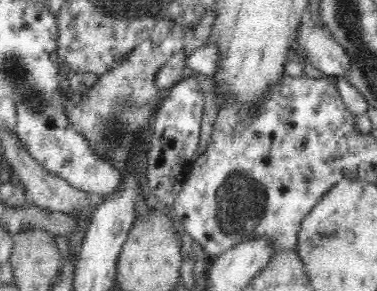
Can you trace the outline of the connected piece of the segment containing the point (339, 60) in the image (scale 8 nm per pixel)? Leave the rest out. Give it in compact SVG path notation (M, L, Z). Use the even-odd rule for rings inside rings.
M311 22L302 24L297 30L295 42L314 68L332 78L348 76L350 63L347 52L324 27Z

